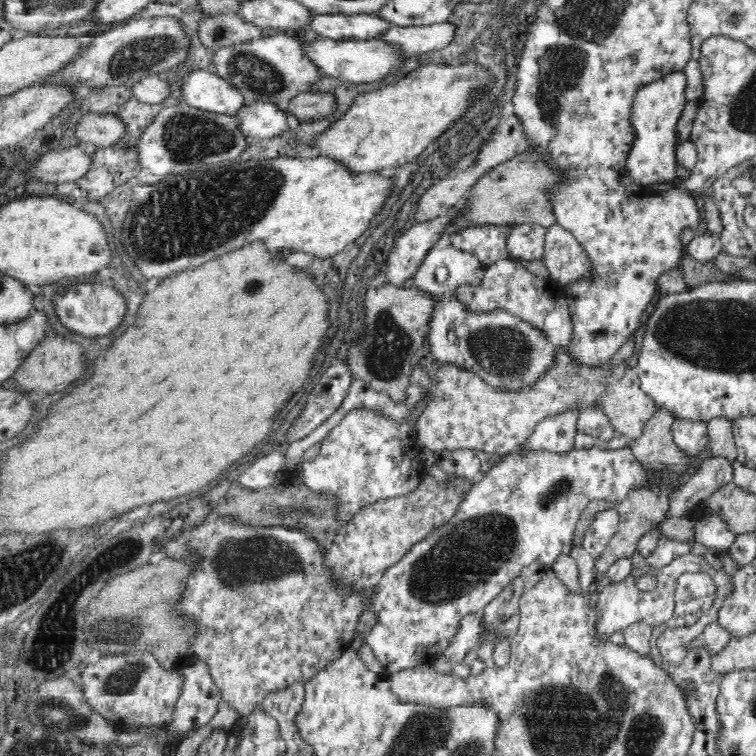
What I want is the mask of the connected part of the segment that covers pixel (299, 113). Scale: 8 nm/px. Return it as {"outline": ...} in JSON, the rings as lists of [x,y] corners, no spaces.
{"outline":[[[304,91],[293,96],[284,107],[287,115],[294,116],[302,122],[318,119],[331,114],[336,109],[336,101],[332,92]]]}

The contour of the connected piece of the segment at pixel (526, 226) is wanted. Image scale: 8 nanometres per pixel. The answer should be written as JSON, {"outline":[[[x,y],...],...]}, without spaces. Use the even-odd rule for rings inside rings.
{"outline":[[[523,222],[512,225],[505,242],[508,258],[521,263],[543,261],[546,230],[540,223]]]}

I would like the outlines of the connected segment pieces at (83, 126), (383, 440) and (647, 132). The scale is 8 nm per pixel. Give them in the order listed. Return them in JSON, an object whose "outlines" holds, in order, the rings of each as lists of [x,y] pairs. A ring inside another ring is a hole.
{"outlines":[[[[89,112],[80,115],[74,126],[74,138],[94,148],[113,145],[123,133],[123,124],[112,114]]],[[[422,360],[411,365],[408,380],[411,384],[422,386],[424,394],[416,401],[412,409],[402,420],[396,420],[384,414],[380,410],[368,410],[358,408],[349,410],[344,418],[320,441],[320,450],[314,459],[302,460],[293,468],[297,481],[304,485],[316,497],[323,498],[331,506],[333,525],[346,527],[356,514],[368,505],[375,505],[388,498],[400,498],[410,496],[419,492],[420,485],[428,478],[428,463],[423,458],[422,452],[425,448],[418,442],[420,414],[426,410],[432,394],[434,394],[435,383],[428,374],[426,364]]],[[[674,71],[662,80],[644,86],[636,96],[629,120],[633,135],[629,149],[625,152],[624,164],[634,184],[642,187],[675,178],[673,126],[685,103],[684,77],[681,71]]]]}

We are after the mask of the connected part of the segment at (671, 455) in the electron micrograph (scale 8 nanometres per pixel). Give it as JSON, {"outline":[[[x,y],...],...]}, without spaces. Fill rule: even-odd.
{"outline":[[[661,409],[648,424],[642,438],[629,443],[629,449],[640,463],[644,481],[634,485],[618,504],[616,511],[619,514],[619,528],[612,540],[608,541],[602,558],[595,563],[597,570],[603,576],[608,567],[622,555],[630,557],[637,549],[638,542],[644,534],[657,529],[657,525],[671,514],[672,498],[688,485],[688,482],[702,470],[704,462],[710,458],[735,458],[735,444],[731,435],[730,420],[715,418],[706,423],[707,439],[705,445],[697,453],[688,453],[674,441],[670,429],[671,415],[668,409]]]}

